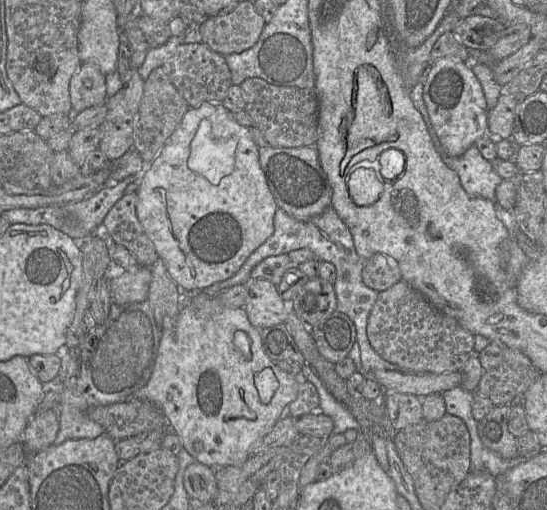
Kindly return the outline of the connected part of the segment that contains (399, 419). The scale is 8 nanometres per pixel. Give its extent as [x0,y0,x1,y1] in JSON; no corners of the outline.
[383,390,423,431]

